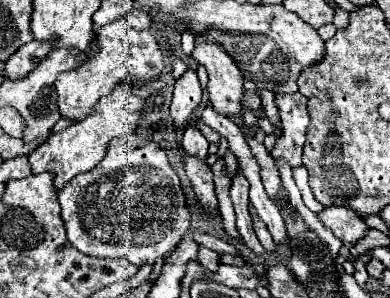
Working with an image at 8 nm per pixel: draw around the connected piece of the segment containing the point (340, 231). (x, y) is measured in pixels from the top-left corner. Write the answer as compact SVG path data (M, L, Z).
M326 207L318 217L346 245L356 245L370 229L362 217L346 207Z

